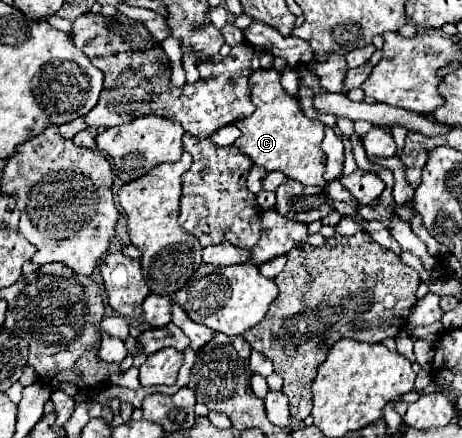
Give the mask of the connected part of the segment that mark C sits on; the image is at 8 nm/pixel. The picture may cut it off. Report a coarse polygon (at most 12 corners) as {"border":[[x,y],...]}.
{"border":[[279,71],[249,75],[235,141],[255,165],[325,187],[325,125]]}

